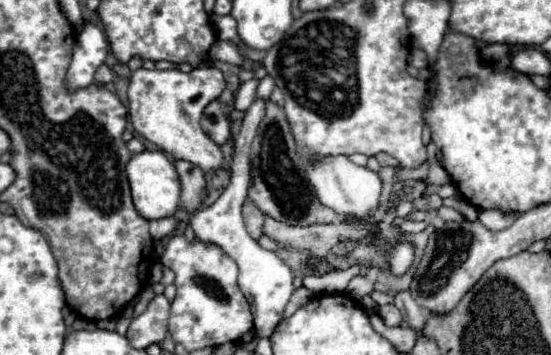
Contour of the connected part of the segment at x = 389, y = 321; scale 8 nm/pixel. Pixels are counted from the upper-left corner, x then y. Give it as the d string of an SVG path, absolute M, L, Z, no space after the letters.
M393 304L379 306L379 308L377 308L377 314L383 318L383 322L385 322L387 326L401 326L401 322L403 322L399 310L397 310Z

